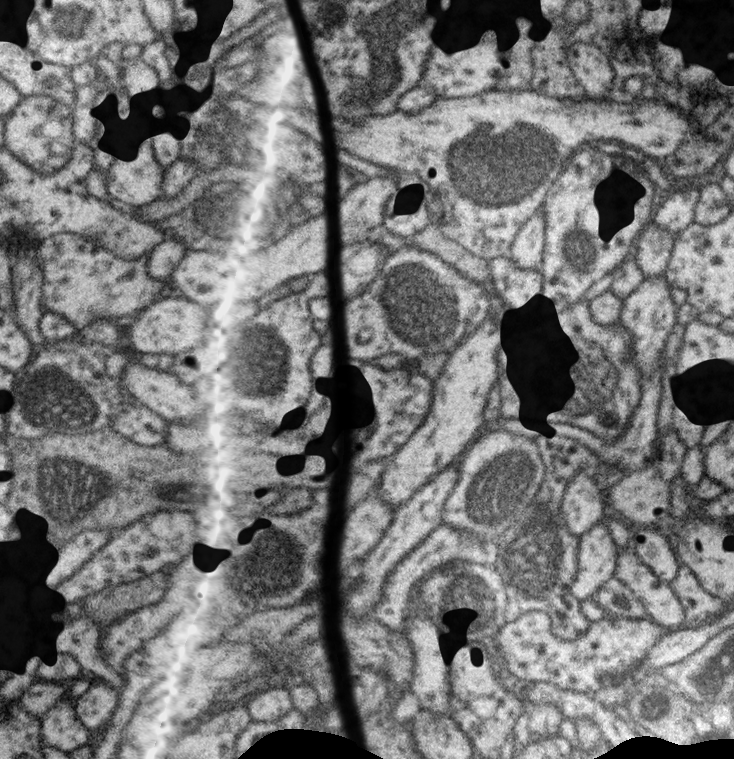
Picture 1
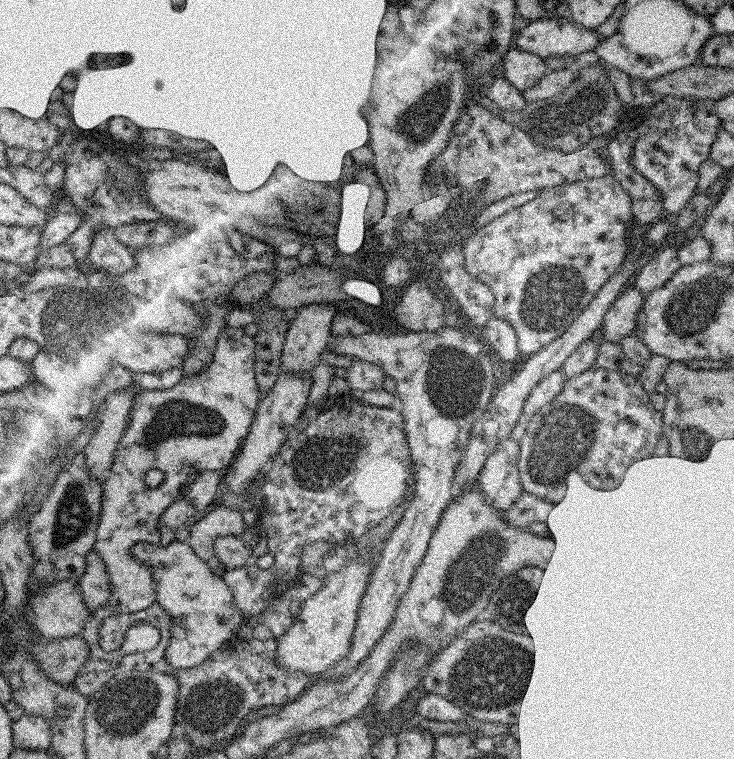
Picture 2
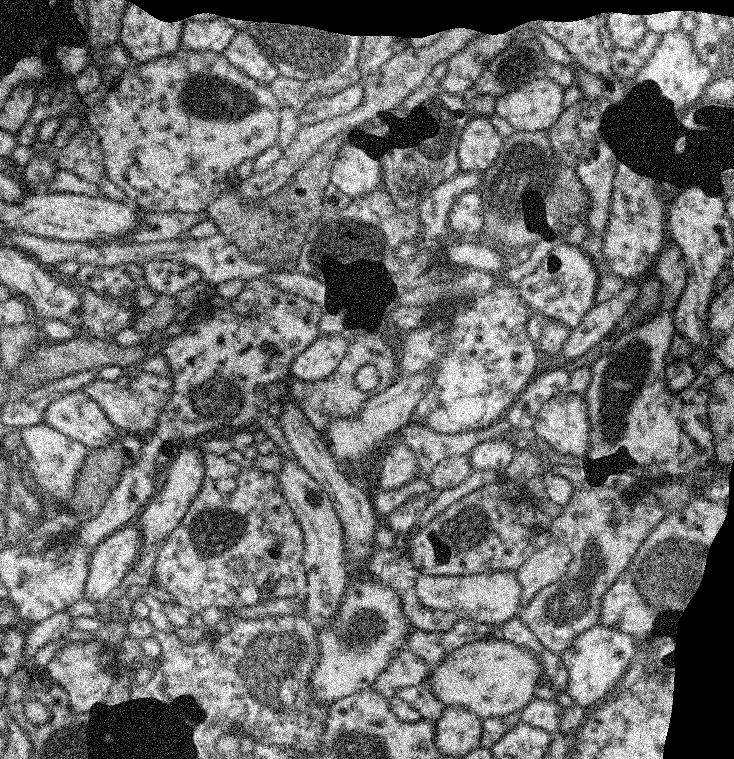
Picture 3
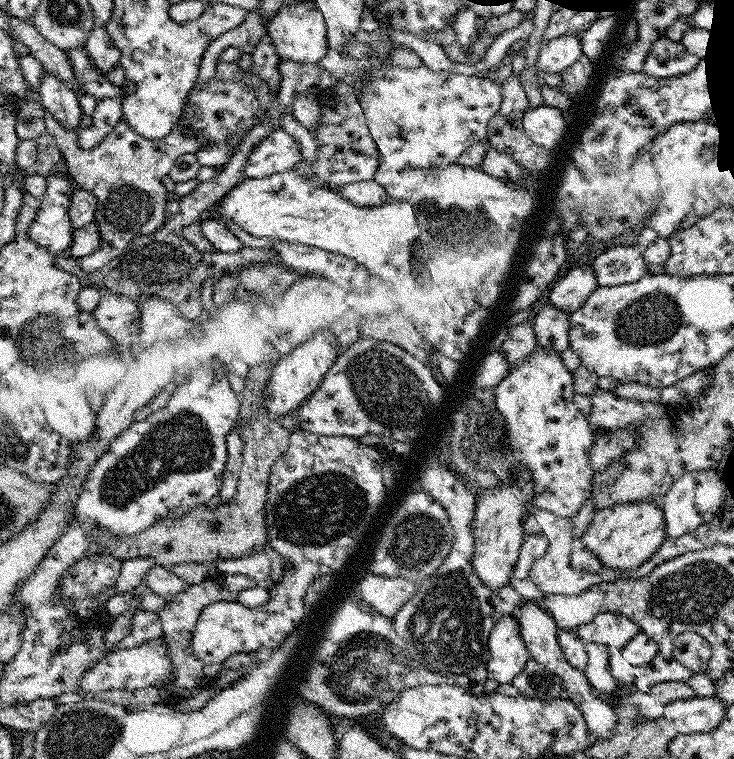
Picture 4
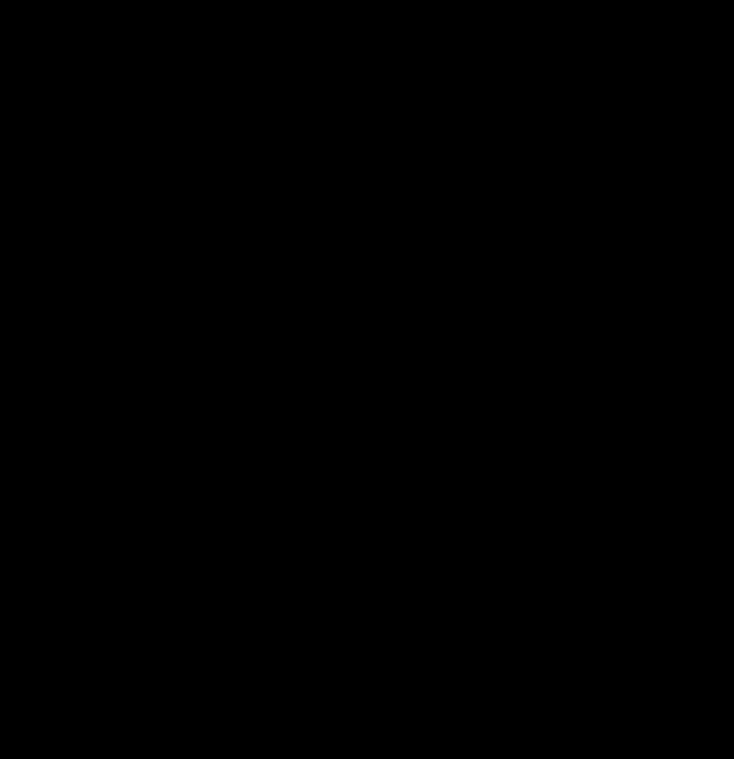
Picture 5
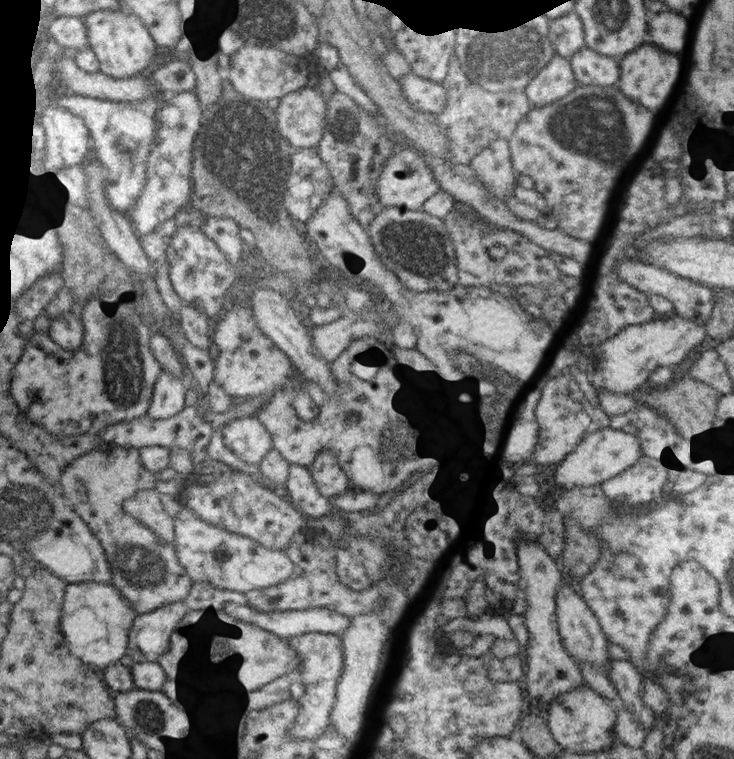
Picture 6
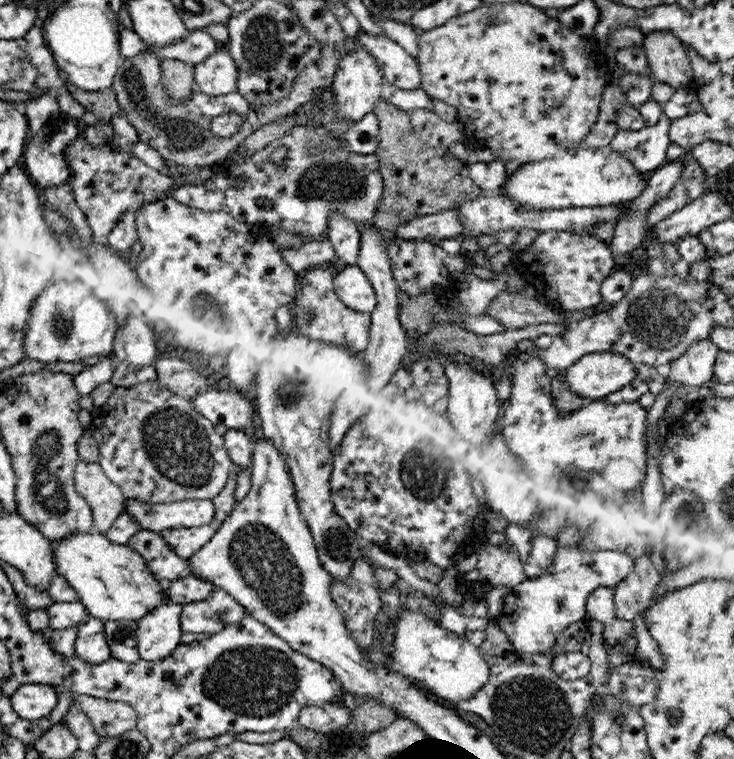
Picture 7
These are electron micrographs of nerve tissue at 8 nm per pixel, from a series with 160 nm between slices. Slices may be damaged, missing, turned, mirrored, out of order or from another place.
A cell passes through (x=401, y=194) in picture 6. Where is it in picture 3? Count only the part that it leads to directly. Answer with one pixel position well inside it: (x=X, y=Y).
(x=357, y=170)

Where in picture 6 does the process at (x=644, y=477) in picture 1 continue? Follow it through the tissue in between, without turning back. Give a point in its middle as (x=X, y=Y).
(x=144, y=506)

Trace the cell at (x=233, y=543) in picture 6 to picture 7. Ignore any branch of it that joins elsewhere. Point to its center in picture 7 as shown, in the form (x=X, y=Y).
(x=156, y=517)

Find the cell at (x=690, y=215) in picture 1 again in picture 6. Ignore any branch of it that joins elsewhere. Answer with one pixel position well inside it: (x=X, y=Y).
(x=246, y=437)

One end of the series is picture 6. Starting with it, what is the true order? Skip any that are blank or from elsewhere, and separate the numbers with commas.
6, 3, 7, 2, 4, 1

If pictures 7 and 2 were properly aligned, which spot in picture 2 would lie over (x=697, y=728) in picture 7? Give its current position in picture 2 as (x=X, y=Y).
(x=46, y=722)

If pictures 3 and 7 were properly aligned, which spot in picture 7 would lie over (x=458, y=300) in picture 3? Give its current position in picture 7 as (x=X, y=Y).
(x=222, y=227)

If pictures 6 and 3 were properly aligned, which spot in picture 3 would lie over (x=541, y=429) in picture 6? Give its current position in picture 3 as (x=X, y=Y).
(x=160, y=412)

